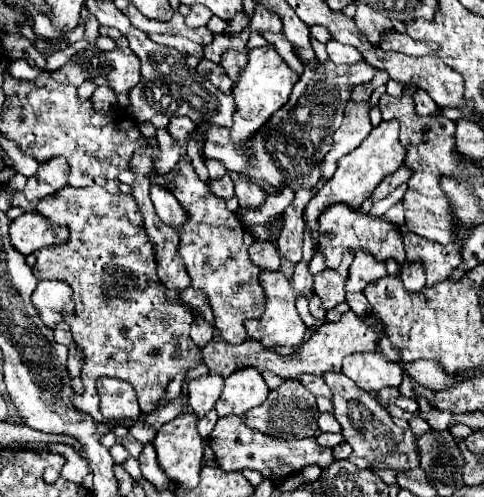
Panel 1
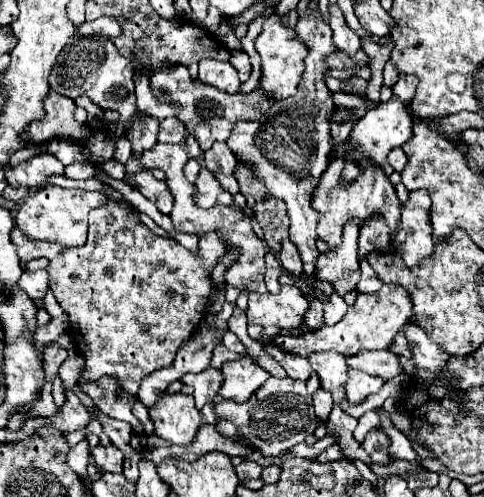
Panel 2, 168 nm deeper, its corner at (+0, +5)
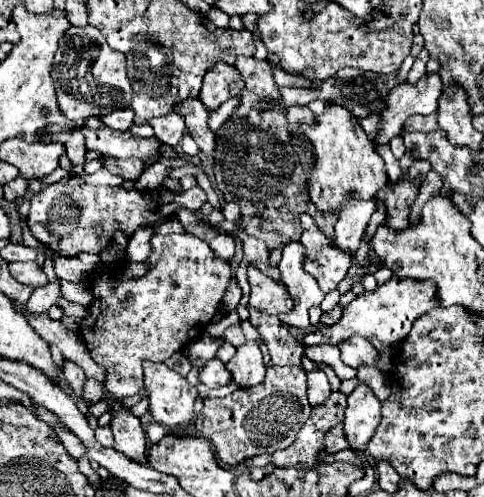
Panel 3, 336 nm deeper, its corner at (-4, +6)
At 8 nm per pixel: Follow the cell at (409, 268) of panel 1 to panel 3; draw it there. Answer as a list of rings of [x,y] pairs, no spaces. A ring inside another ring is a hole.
[[[433,170],[427,172],[427,176],[425,176],[425,180],[423,180],[423,184],[421,184],[419,196],[417,196],[417,200],[415,200],[413,208],[411,208],[411,216],[409,216],[409,222],[411,222],[411,224],[417,222],[423,204],[425,204],[429,198],[433,198],[433,196],[437,196],[437,194],[441,192],[441,186],[443,186],[443,180],[439,178],[439,174],[435,174]]]

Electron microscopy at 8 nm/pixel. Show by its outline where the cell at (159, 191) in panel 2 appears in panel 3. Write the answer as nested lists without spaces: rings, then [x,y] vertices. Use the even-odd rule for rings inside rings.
[[[101,156],[101,164],[111,172],[125,180],[137,180],[143,172],[143,162],[139,158],[115,158],[115,156]]]

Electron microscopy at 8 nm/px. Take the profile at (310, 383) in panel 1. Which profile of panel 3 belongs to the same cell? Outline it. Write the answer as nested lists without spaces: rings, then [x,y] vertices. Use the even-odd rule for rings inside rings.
[[[247,304],[247,310],[249,310],[249,322],[259,330],[259,334],[261,334],[265,346],[267,346],[269,352],[271,352],[271,360],[273,360],[273,364],[277,364],[277,366],[301,366],[303,344],[301,344],[295,336],[291,336],[291,332],[279,322],[279,318],[273,316],[273,314],[271,314],[271,316],[267,316],[267,314],[259,314],[257,310],[251,310],[249,304]]]

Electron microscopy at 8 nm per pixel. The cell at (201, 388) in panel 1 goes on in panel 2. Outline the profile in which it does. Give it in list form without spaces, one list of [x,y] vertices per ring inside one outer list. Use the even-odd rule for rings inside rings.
[[[209,367],[207,371],[185,375],[181,381],[185,385],[193,387],[195,405],[197,405],[197,409],[203,409],[203,405],[209,403],[217,395],[217,391],[219,391],[219,387],[223,383],[223,377],[221,377],[221,371]]]

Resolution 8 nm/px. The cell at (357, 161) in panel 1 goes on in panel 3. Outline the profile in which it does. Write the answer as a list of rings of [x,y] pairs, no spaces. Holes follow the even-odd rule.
[[[425,74],[417,84],[403,82],[389,92],[387,108],[381,114],[383,128],[377,134],[379,144],[387,144],[393,136],[401,134],[403,122],[413,114],[433,114],[437,98],[443,92],[439,74]]]

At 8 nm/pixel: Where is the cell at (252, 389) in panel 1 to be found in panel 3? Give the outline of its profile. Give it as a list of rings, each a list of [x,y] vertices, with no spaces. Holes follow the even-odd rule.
[[[245,342],[237,348],[237,354],[225,364],[233,382],[241,386],[255,386],[265,378],[265,362],[257,342]]]

